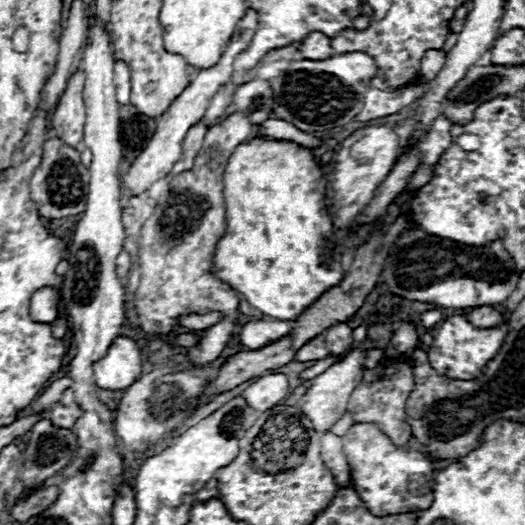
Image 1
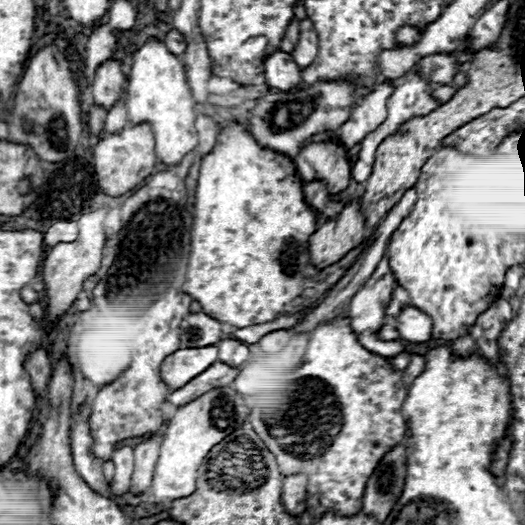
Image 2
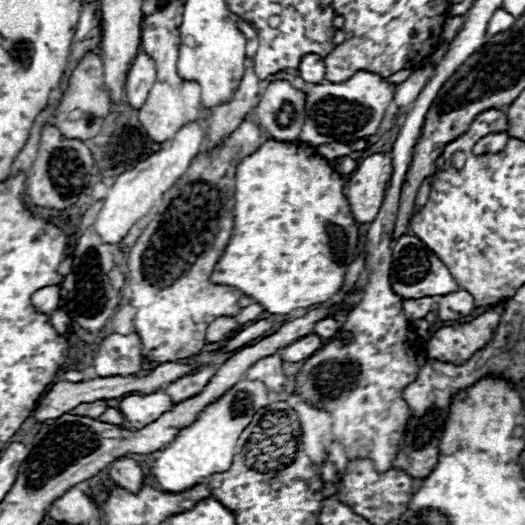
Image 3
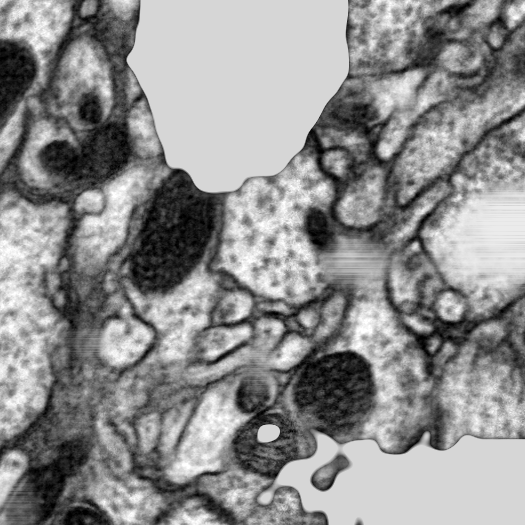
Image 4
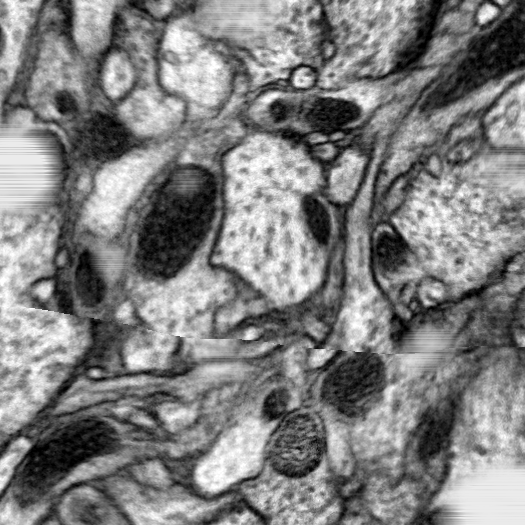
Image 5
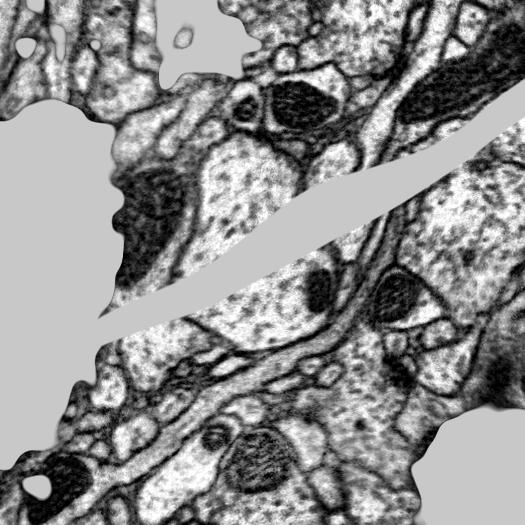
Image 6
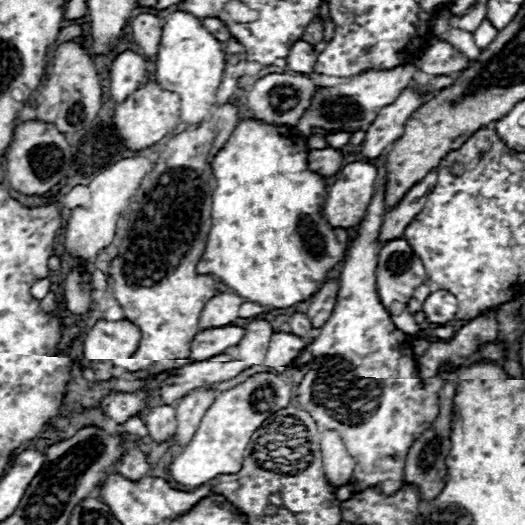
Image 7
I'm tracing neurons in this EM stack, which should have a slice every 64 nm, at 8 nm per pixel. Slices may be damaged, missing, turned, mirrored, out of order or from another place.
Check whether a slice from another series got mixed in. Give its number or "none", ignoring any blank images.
none

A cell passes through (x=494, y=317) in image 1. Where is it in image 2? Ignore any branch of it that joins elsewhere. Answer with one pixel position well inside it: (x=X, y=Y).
(x=414, y=326)

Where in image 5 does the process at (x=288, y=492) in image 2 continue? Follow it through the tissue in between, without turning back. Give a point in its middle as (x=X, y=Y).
(x=337, y=445)

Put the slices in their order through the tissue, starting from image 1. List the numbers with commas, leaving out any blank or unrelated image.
1, 6, 3, 5, 7, 4, 2

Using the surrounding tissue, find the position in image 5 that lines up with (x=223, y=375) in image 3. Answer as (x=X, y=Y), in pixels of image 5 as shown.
(x=257, y=379)

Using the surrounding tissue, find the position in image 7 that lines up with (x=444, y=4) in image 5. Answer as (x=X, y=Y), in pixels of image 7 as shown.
(x=443, y=17)

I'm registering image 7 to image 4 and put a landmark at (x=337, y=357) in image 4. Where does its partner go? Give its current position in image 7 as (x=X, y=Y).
(x=324, y=357)

